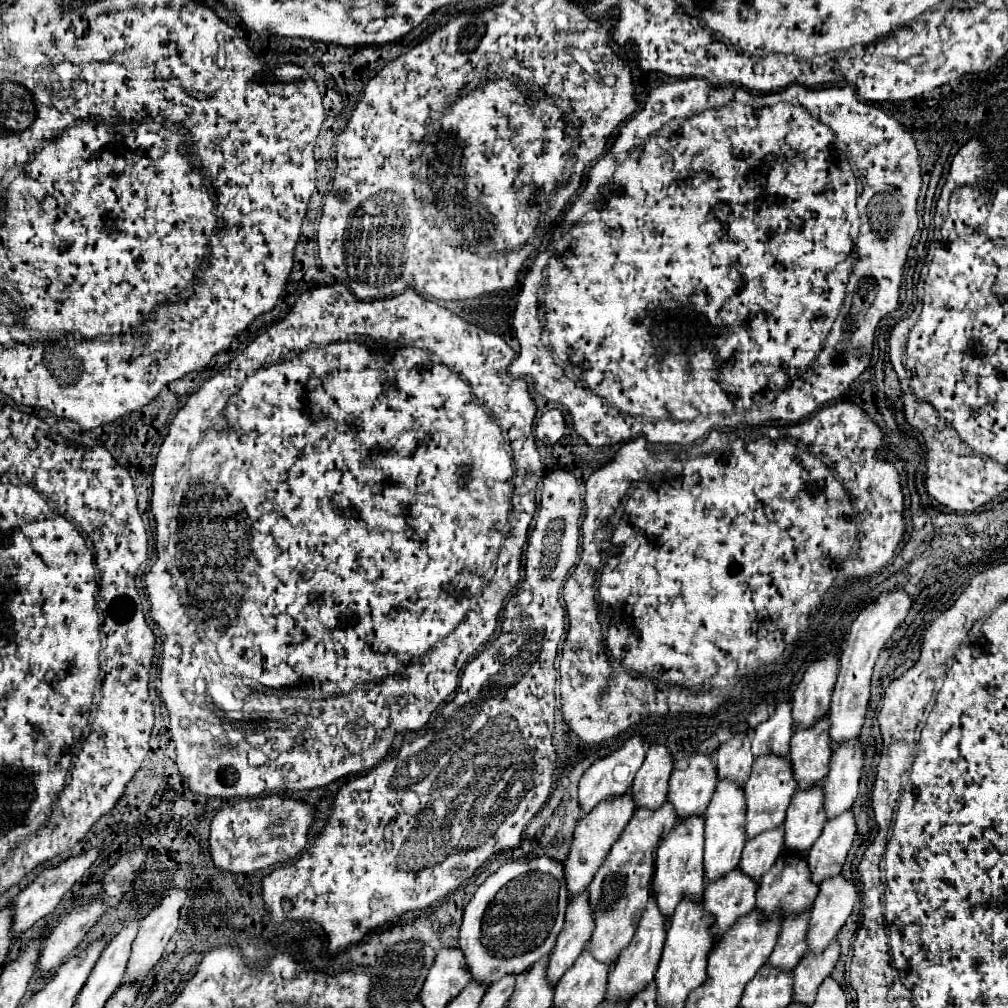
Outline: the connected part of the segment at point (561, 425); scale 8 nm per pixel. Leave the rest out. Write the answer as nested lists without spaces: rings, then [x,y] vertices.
[[[549,410],[545,412],[537,426],[535,426],[535,436],[543,442],[543,444],[555,444],[559,442],[559,438],[565,434],[565,420],[561,410]]]

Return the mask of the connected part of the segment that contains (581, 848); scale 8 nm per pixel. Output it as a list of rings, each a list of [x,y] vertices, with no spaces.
[[[625,792],[611,800],[599,802],[587,816],[583,816],[579,820],[575,834],[573,834],[573,844],[571,844],[569,856],[565,860],[565,876],[567,876],[567,886],[569,886],[571,896],[579,894],[581,890],[585,890],[591,884],[599,864],[603,864],[611,844],[621,836],[621,832],[627,826],[627,822],[631,820],[633,812],[635,812],[635,800],[633,800],[631,792]]]

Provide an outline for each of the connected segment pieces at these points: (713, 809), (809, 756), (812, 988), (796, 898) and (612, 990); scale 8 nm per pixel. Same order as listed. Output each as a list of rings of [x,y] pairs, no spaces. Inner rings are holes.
[[[719,780],[713,800],[705,814],[705,878],[715,882],[719,876],[737,868],[745,846],[745,796],[743,788],[731,780]]]
[[[823,716],[811,728],[797,728],[791,738],[789,760],[799,788],[811,788],[829,774],[831,736],[829,718]]]
[[[833,940],[821,954],[807,952],[799,960],[799,964],[793,970],[793,974],[795,974],[793,998],[797,1002],[807,1004],[807,1006],[813,1004],[819,984],[831,974],[831,970],[835,968],[835,964],[839,960],[839,950],[841,950],[839,942]]]
[[[785,852],[779,856],[779,860],[771,866],[769,872],[763,874],[759,880],[759,890],[757,890],[757,908],[761,908],[767,916],[775,910],[783,910],[785,916],[789,914],[801,914],[811,908],[815,896],[819,892],[819,886],[811,880],[811,872],[807,866],[807,860],[803,856],[795,856]]]
[[[653,890],[649,894],[649,904],[639,920],[637,932],[633,936],[633,940],[629,942],[627,948],[623,948],[623,952],[619,954],[611,974],[609,974],[609,986],[607,986],[607,1000],[619,1000],[619,998],[633,998],[637,996],[655,976],[655,968],[661,960],[661,952],[665,946],[665,936],[667,936],[667,920],[665,916],[659,912],[657,900],[653,896]]]

